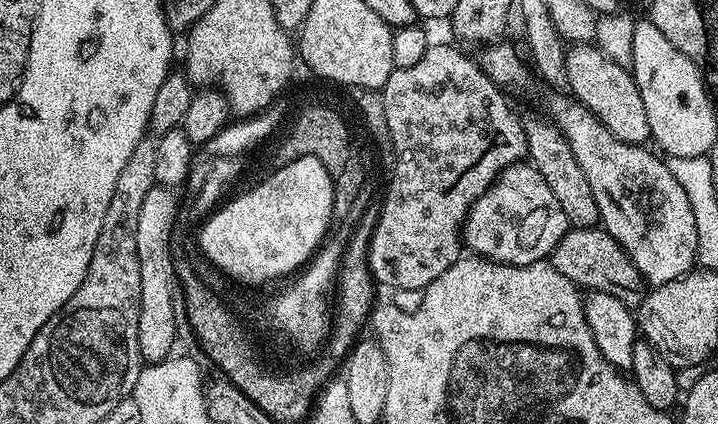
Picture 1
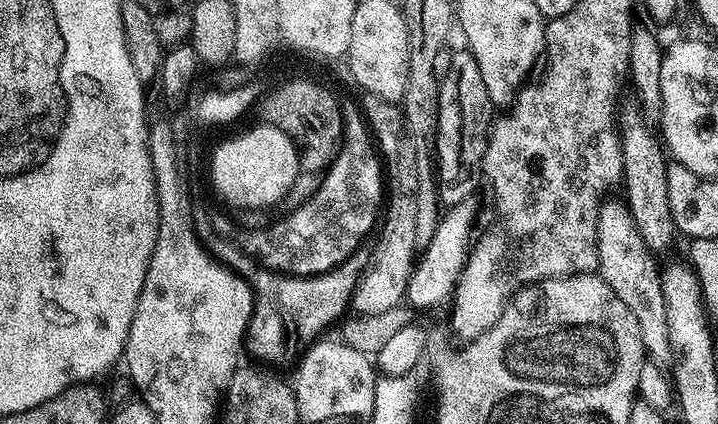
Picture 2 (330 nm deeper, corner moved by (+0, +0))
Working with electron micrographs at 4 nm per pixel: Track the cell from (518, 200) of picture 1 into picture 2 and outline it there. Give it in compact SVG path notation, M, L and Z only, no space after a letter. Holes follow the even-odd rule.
M471 199L455 204L441 219L434 238L430 238L430 246L419 253L415 261L410 282L408 283L407 303L413 309L434 308L438 304L451 301L452 293L456 290L456 283L468 260L468 253L474 243L472 223L476 220L476 208Z

